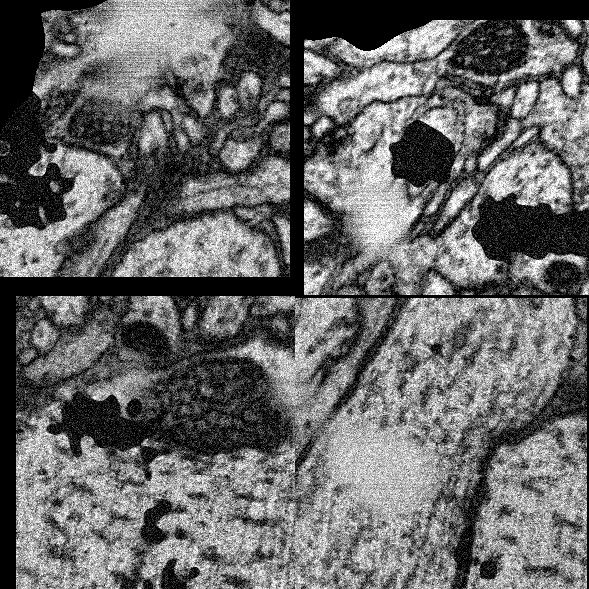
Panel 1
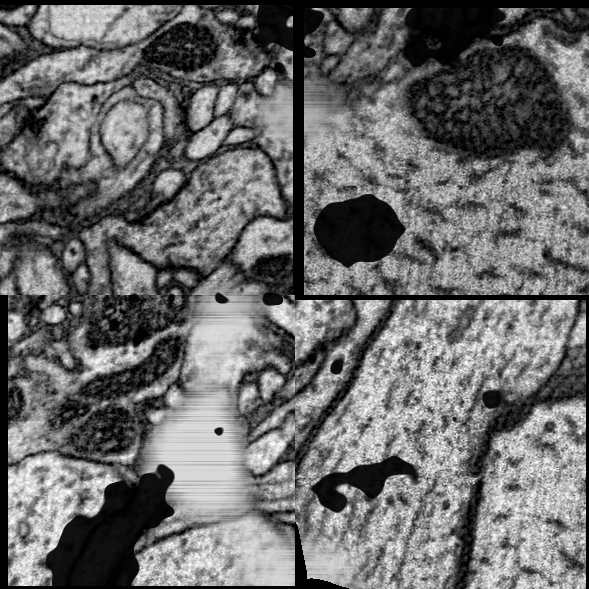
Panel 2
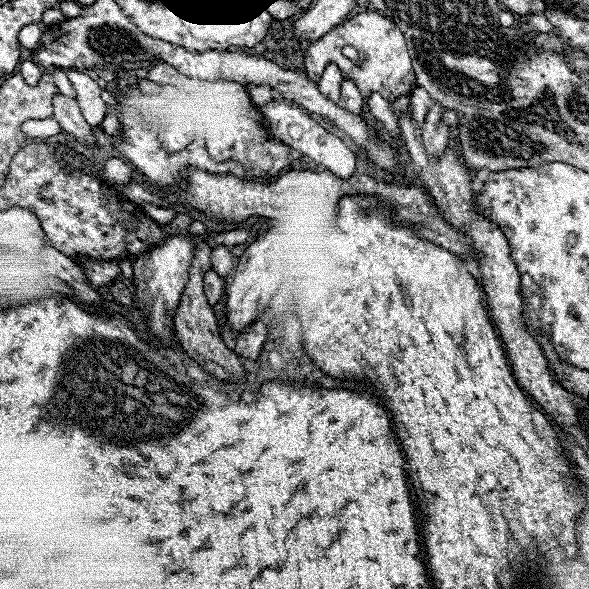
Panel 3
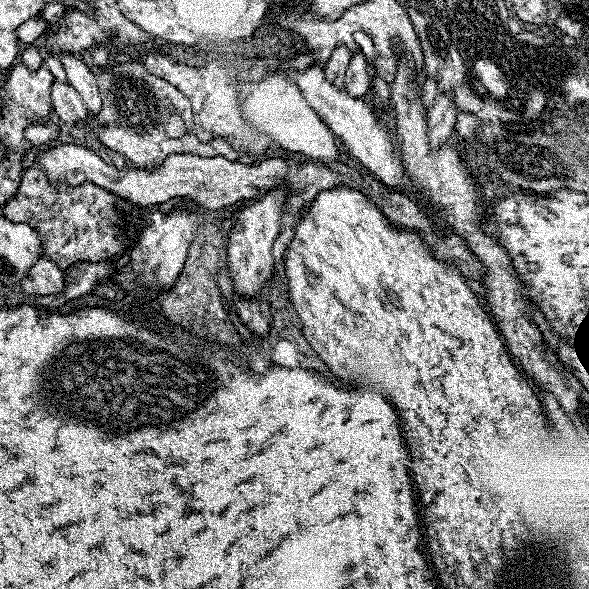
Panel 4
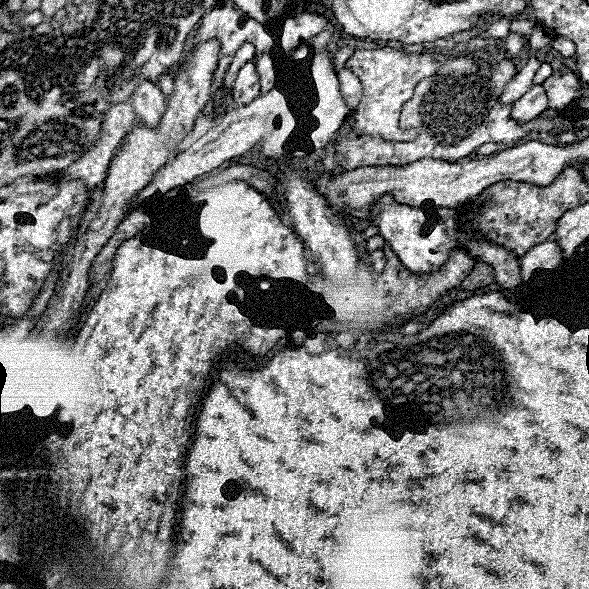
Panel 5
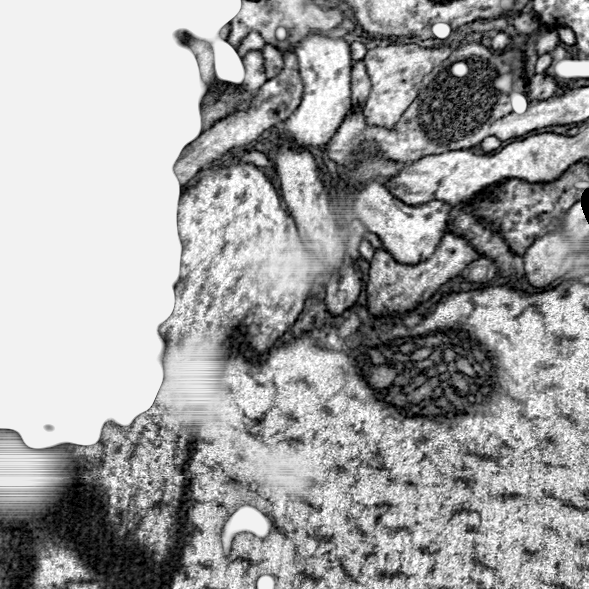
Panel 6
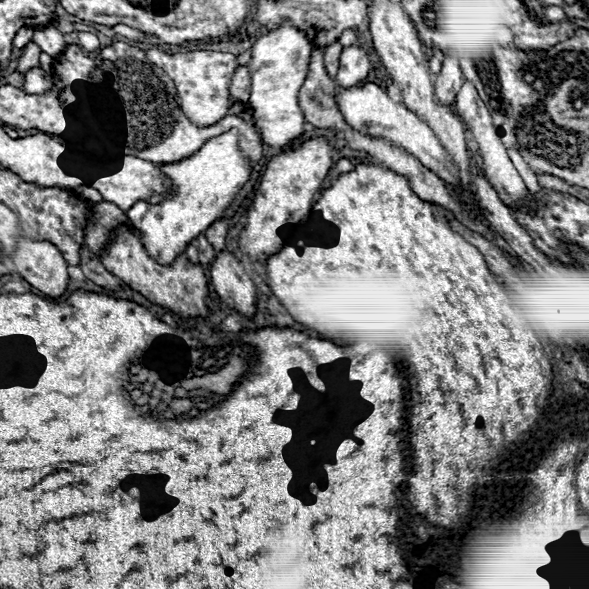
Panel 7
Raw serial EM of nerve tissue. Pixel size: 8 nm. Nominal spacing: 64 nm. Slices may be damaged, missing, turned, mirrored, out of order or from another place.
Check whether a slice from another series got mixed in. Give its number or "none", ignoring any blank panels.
none

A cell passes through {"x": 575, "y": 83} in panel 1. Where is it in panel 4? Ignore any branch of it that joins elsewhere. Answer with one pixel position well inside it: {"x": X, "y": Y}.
{"x": 32, "y": 57}

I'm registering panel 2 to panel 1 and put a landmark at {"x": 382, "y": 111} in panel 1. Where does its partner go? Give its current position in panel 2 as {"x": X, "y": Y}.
{"x": 76, "y": 93}

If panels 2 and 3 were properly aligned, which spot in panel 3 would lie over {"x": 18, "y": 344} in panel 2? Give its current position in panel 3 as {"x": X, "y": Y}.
{"x": 568, "y": 54}

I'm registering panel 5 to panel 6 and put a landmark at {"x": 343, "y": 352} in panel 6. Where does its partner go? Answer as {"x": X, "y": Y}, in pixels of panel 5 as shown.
{"x": 343, "y": 351}

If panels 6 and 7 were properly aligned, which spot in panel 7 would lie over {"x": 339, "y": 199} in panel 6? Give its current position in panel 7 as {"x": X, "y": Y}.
{"x": 237, "y": 204}

